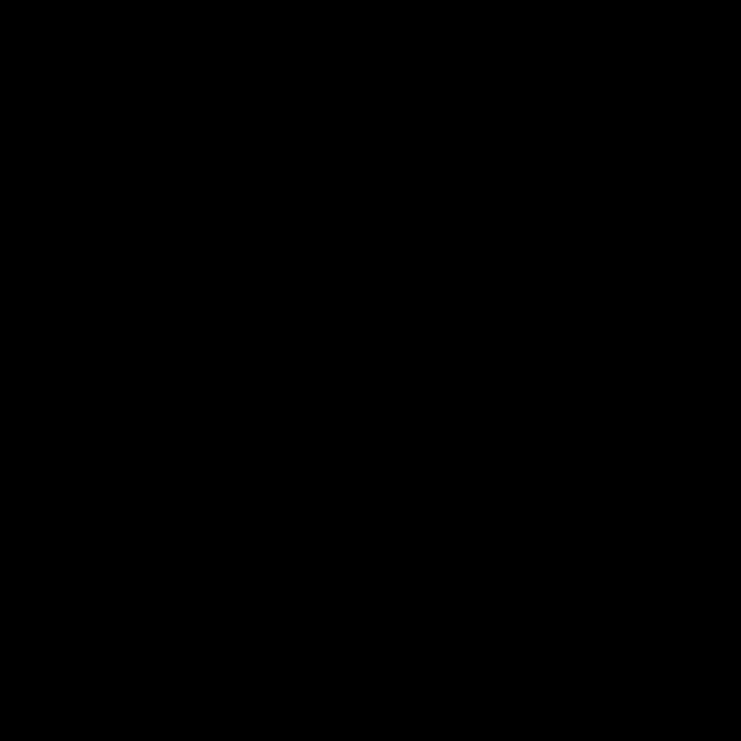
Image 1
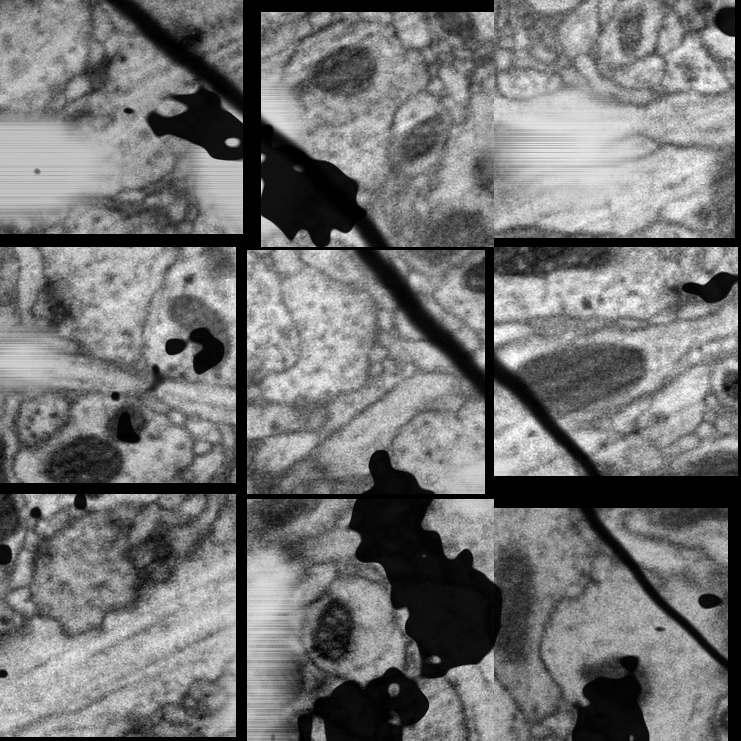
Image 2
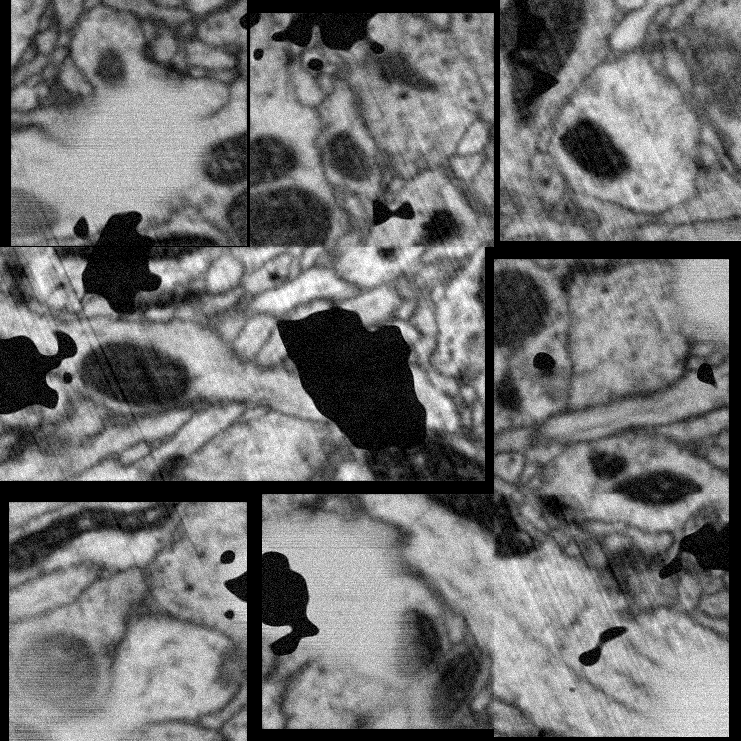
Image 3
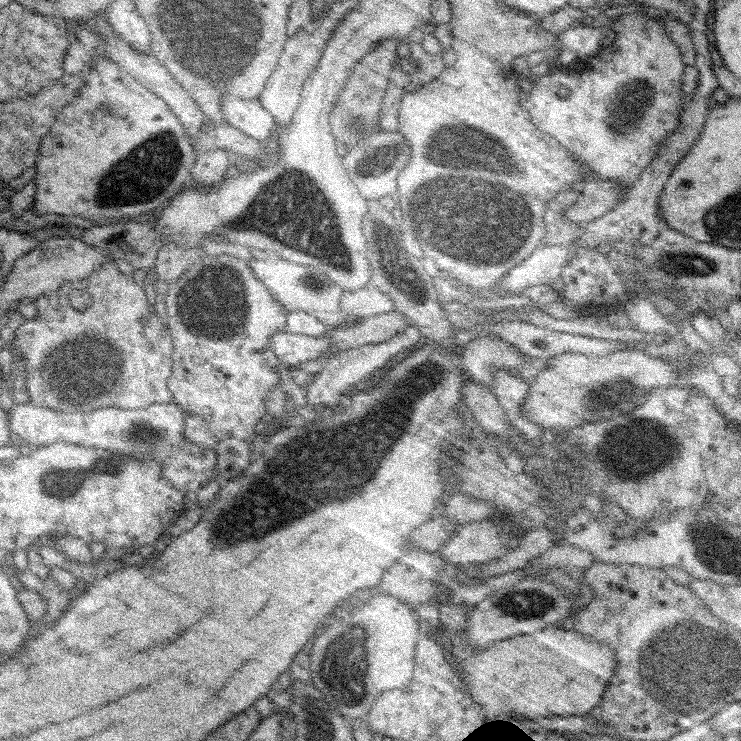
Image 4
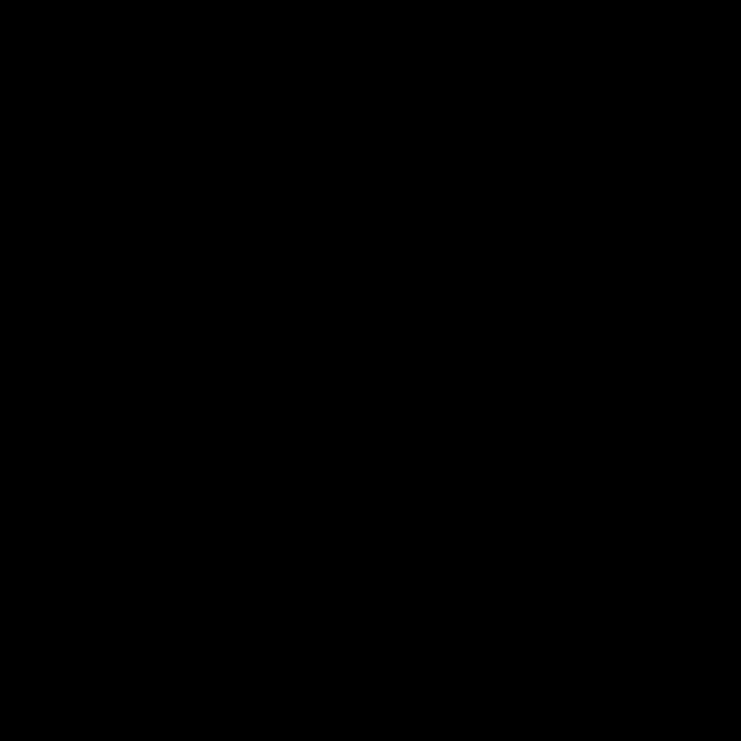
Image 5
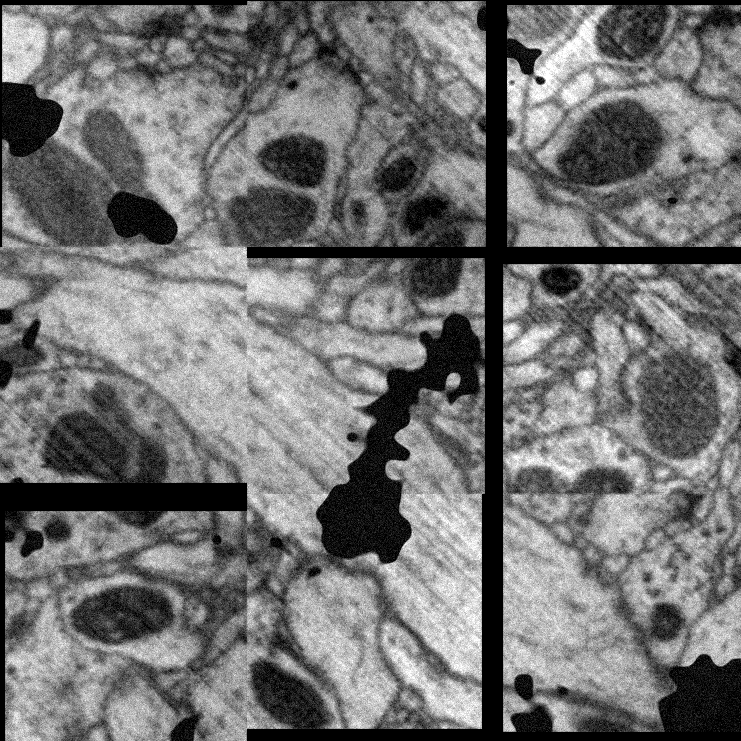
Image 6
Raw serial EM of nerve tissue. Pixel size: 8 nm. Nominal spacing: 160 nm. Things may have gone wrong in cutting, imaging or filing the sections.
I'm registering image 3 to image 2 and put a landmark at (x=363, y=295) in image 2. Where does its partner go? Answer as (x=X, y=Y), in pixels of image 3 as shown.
(x=376, y=298)

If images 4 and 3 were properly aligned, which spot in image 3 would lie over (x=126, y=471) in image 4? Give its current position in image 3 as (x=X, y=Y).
(x=602, y=482)

